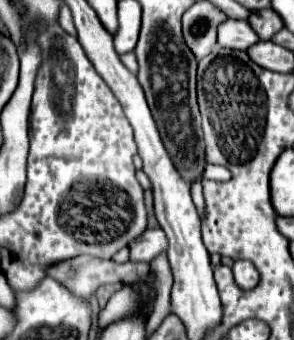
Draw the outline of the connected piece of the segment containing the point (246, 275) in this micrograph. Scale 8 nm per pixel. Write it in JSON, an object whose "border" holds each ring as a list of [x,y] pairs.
{"border":[[[244,259],[234,261],[232,271],[234,271],[234,281],[238,283],[240,289],[248,291],[248,289],[254,289],[258,285],[258,271],[256,271],[254,263],[244,261]]]}

